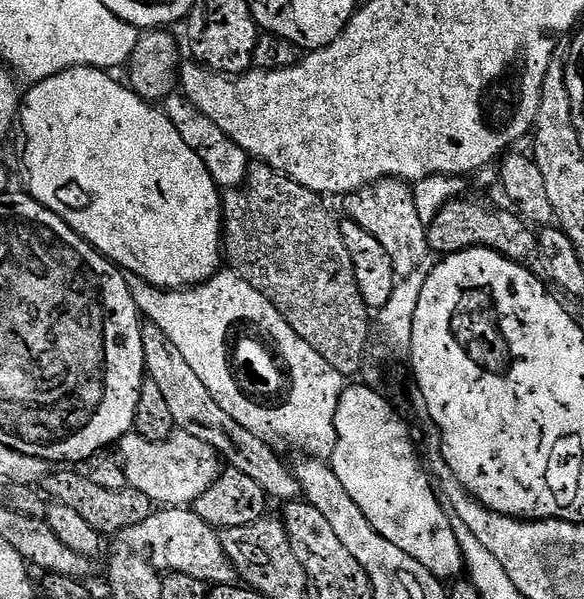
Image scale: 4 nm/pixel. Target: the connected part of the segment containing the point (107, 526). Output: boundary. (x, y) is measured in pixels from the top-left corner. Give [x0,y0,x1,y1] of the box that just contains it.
[40,468,156,536]

